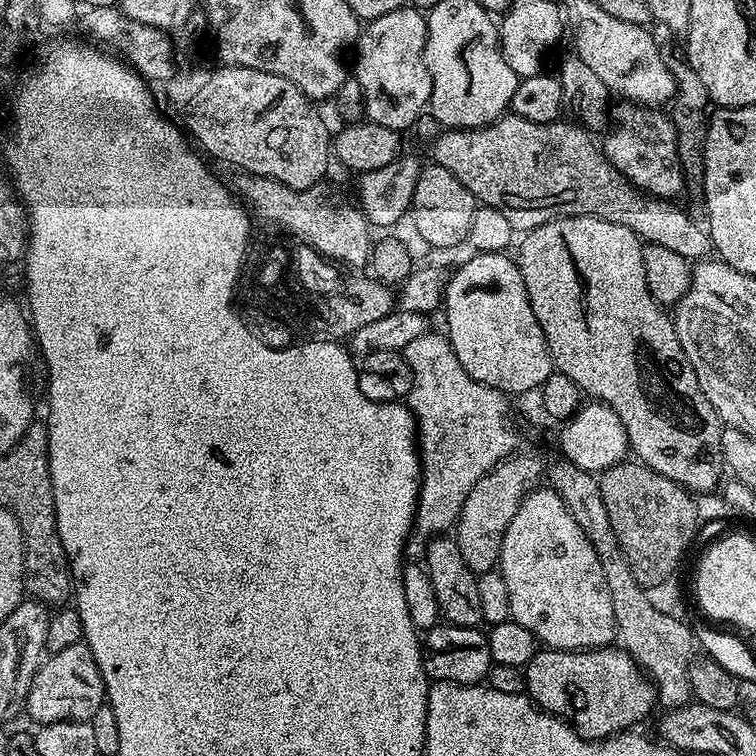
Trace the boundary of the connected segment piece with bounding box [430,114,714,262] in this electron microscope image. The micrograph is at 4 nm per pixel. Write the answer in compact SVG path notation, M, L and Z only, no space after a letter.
M505 114L483 128L444 130L431 141L430 160L450 170L450 174L454 174L454 178L458 178L458 182L462 182L462 186L466 186L483 207L500 211L517 233L529 232L531 228L560 220L563 216L597 216L606 222L618 222L634 230L641 241L666 246L666 250L674 250L674 254L682 254L682 258L690 262L699 262L713 255L712 237L703 223L695 224L671 199L645 195L633 188L583 127L564 123L539 124L515 114Z

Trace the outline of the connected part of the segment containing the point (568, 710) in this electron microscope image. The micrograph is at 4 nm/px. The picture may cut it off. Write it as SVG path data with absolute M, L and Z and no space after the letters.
M620 646L579 652L540 650L522 671L528 699L550 715L565 720L583 740L604 740L635 729L658 704L651 680L637 666L636 659Z

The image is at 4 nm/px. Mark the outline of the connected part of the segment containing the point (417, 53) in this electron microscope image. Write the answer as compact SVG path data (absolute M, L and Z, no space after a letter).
M411 6L390 10L390 14L382 14L382 18L374 18L363 25L354 49L354 79L360 83L364 95L364 110L371 123L403 133L404 128L411 129L418 116L429 107L432 99L432 79L428 73L428 63L424 60L427 37L428 22L425 13Z

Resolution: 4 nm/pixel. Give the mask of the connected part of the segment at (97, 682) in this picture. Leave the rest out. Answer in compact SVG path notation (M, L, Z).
M81 642L53 651L41 663L28 691L26 709L28 708L29 718L36 720L37 725L53 724L63 720L91 721L92 715L105 702L102 674L94 662L94 654L90 654L88 645Z

